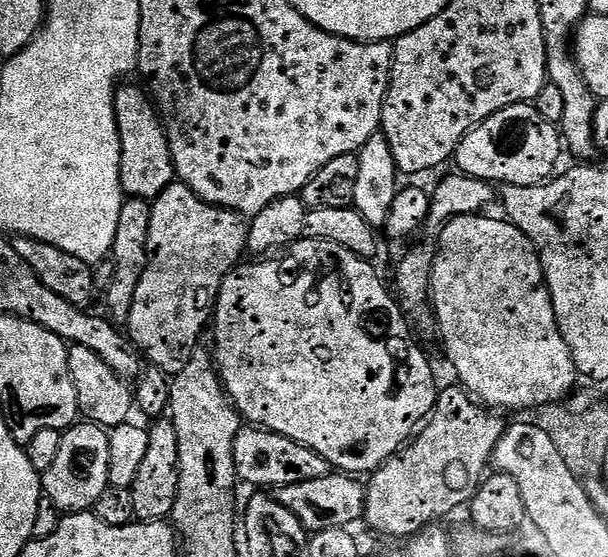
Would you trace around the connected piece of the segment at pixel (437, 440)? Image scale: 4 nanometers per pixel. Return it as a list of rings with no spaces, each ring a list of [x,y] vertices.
[[[452,383],[449,389],[441,388],[436,398],[436,407],[432,411],[432,416],[428,418],[426,424],[415,434],[414,440],[399,454],[398,459],[387,461],[381,465],[375,473],[367,478],[366,488],[364,491],[364,516],[363,520],[368,521],[368,525],[376,533],[385,533],[388,537],[404,537],[403,539],[411,539],[416,534],[422,532],[423,529],[435,526],[443,517],[451,515],[455,509],[460,509],[469,504],[473,495],[476,494],[476,488],[480,486],[482,478],[489,472],[490,466],[493,464],[492,456],[498,447],[498,443],[502,439],[506,428],[506,421],[503,421],[499,412],[493,411],[491,408],[485,407],[481,402],[473,399],[459,384]]]

